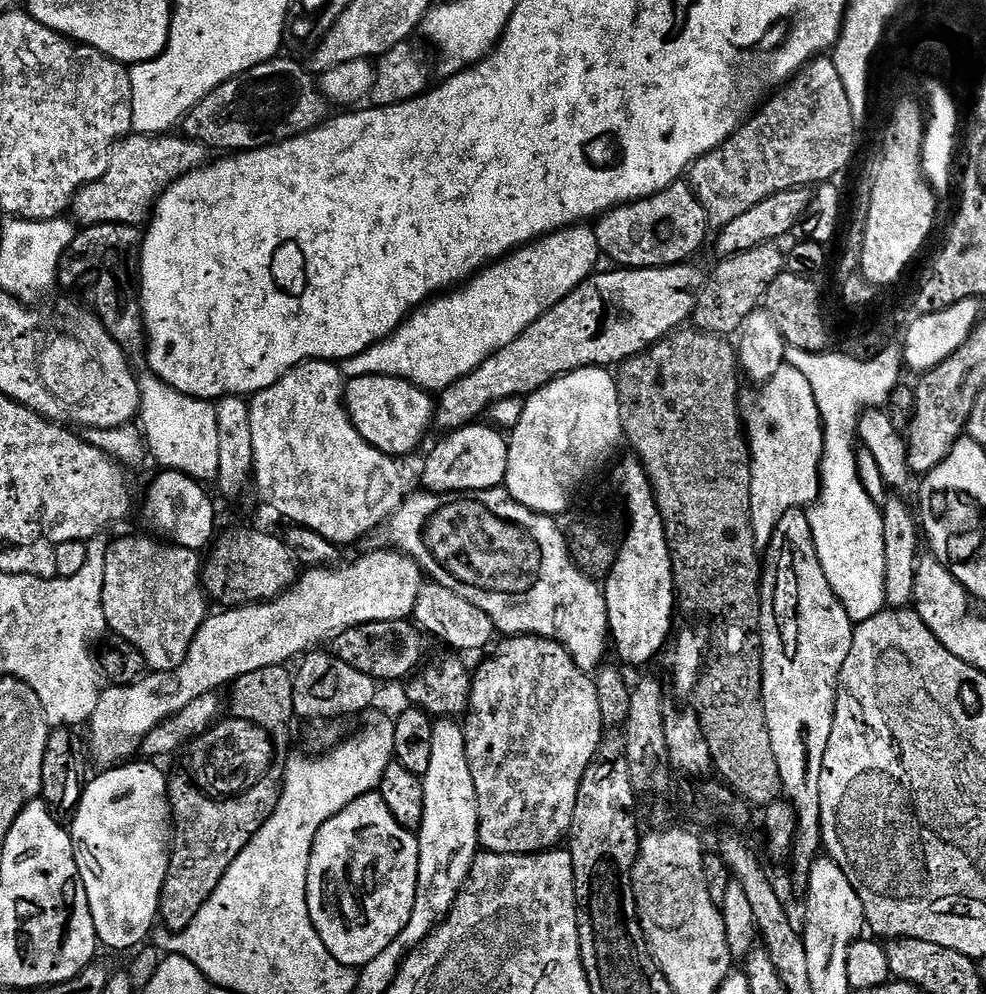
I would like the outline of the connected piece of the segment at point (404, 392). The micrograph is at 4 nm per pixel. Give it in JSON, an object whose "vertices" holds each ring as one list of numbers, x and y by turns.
{"vertices":[[356,374,353,377,349,384,347,381,342,395,344,407,358,434,362,434,368,445,389,458,410,455,428,432,424,423,433,415,433,397,431,400,425,389,410,380,401,380,399,376]]}

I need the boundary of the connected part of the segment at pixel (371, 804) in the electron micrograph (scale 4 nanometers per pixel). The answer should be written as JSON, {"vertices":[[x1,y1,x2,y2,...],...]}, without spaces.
{"vertices":[[373,790,350,802,318,830,308,867,310,918,339,964,359,970,373,961,410,922,418,887,417,833,404,828]]}

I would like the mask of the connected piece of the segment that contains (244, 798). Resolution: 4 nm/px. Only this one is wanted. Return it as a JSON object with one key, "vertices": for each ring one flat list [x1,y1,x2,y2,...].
{"vertices":[[173,779,168,785,170,816,174,821,174,835,170,840,168,873,160,895,159,923,175,934,185,932,194,922,198,910,218,890,226,870,238,858,238,854,252,840,253,834,265,822,264,800,275,801,278,788,269,782,261,782,255,788,235,798,211,798,207,800,195,783]]}

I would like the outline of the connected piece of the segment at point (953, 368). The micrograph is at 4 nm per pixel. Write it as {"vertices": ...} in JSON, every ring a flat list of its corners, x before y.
{"vertices":[[944,359,942,363,923,373,917,380,916,412,910,422,908,434,906,433,907,464,913,475,925,476,936,465,940,465,946,454,944,453,944,432,942,426,944,420,952,413,953,402,961,397,963,385,960,382,961,373,968,374,969,369,964,364,956,364,956,360]]}

